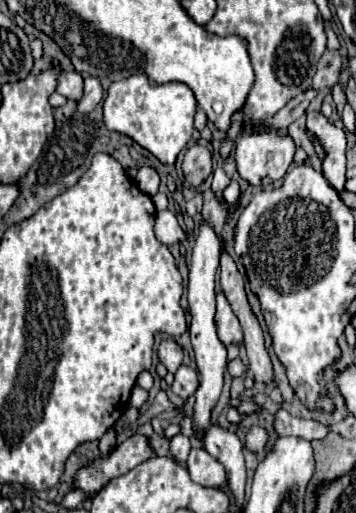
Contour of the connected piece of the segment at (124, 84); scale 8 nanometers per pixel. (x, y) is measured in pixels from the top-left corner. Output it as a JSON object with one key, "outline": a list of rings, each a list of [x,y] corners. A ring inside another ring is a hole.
{"outline":[[[144,74],[130,76],[126,80],[114,82],[104,98],[104,122],[110,130],[130,136],[150,154],[154,154],[162,164],[174,164],[180,150],[188,144],[194,132],[194,112],[196,98],[186,84],[150,84]]]}

